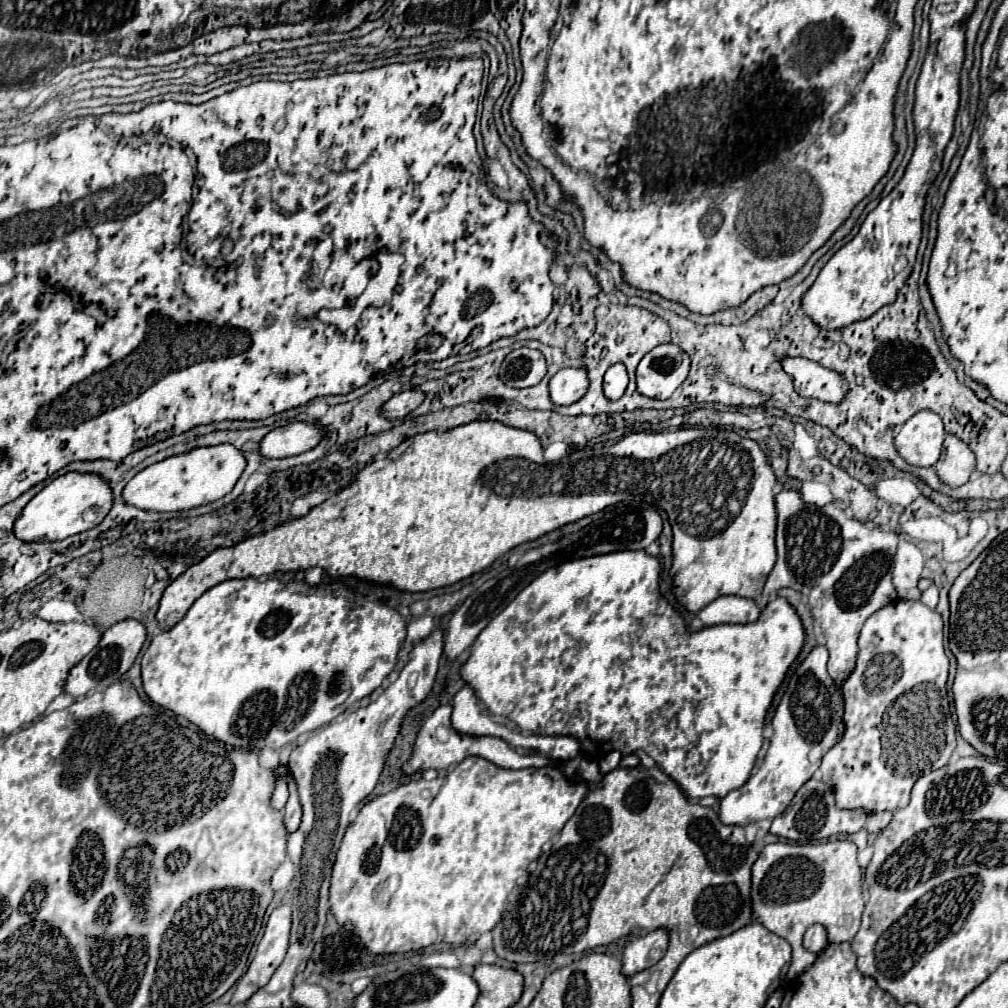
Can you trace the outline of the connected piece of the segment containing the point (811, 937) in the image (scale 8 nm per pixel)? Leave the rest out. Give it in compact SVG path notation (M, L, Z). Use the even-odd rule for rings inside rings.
M812 925L812 927L808 927L808 931L804 933L803 946L808 951L822 953L824 947L828 947L826 929L824 929L822 925Z

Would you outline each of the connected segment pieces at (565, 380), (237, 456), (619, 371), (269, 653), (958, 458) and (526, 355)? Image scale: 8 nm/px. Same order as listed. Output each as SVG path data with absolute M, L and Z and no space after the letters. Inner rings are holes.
M560 369L548 383L550 399L556 405L572 405L588 391L588 375L584 369Z
M228 443L214 447L200 447L182 455L168 457L166 461L160 461L140 471L126 483L122 499L124 503L142 511L184 511L200 507L230 493L234 483L242 475L244 467L246 461L242 453Z
M622 363L612 365L606 375L604 375L604 395L610 401L620 399L620 395L624 395L628 385L628 375L626 375L626 367Z
M254 577L230 579L230 581L224 581L224 583L208 589L200 599L196 599L194 605L190 607L190 611L186 613L186 617L176 627L152 637L148 649L142 655L144 691L148 693L148 697L154 703L158 703L158 705L174 711L176 715L188 719L190 723L198 725L208 737L214 737L218 741L224 741L228 745L242 747L242 749L264 749L264 747L280 749L286 743L292 743L294 739L298 739L302 733L314 731L314 729L330 723L334 717L344 713L353 703L370 697L382 685L384 677L388 677L392 673L392 669L396 667L400 647L406 639L406 629L408 629L408 621L396 609L388 607L386 603L380 605L380 601L366 601L362 595L352 593L352 589L342 583L308 585L306 581L292 581L292 579L288 583L284 583L278 577L270 577L266 581L260 581ZM340 589L346 589L346 593L340 595L338 593Z
M948 435L944 441L942 455L934 465L938 479L950 487L964 485L976 467L976 457L970 447L956 435Z
M528 347L514 349L504 359L498 375L500 375L500 379L504 379L504 383L508 387L524 389L524 387L538 385L542 381L542 377L546 375L544 355L540 351L534 351Z

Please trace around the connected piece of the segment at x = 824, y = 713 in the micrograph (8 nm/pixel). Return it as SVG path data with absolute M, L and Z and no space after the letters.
M816 645L800 663L800 667L796 667L772 717L774 735L770 739L764 763L756 775L752 775L742 787L734 789L720 801L720 821L724 825L744 827L752 821L774 819L780 815L790 805L796 791L820 767L822 757L842 739L844 701L840 689L828 675L826 663L828 649L824 645Z

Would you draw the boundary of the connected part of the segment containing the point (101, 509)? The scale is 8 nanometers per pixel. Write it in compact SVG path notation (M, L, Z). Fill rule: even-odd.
M66 473L54 481L50 481L18 515L14 523L16 539L24 543L32 541L60 541L82 531L96 527L112 507L112 491L110 485L100 475L82 475L82 473Z

